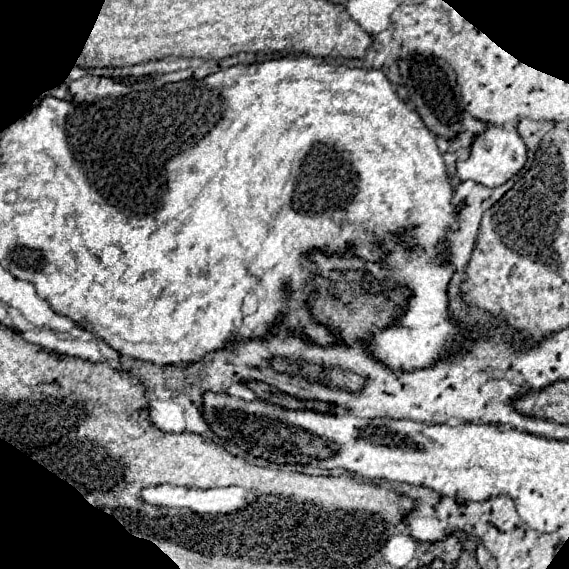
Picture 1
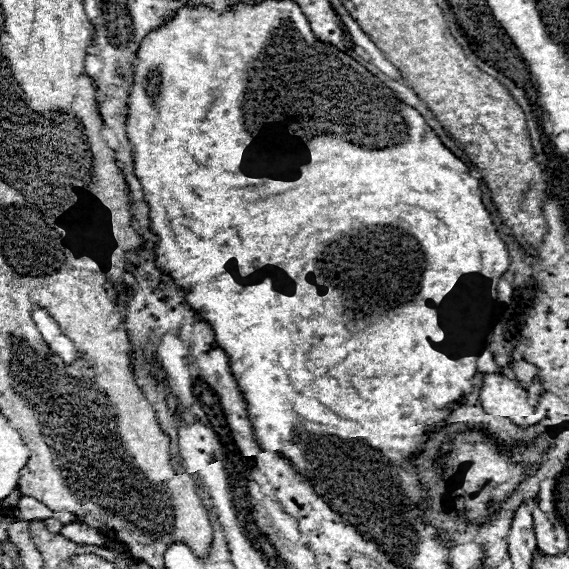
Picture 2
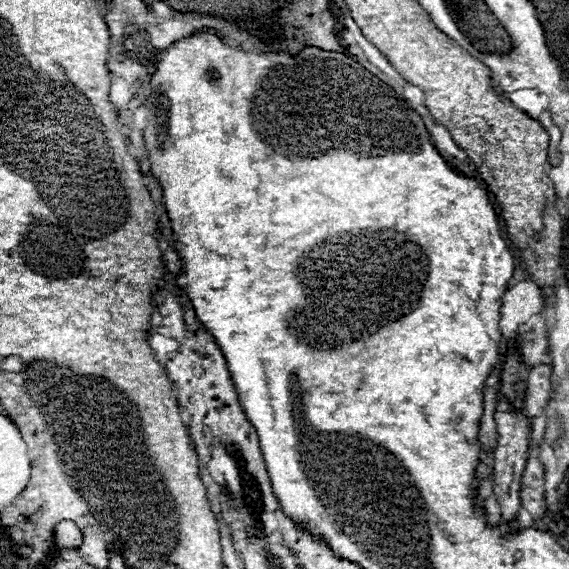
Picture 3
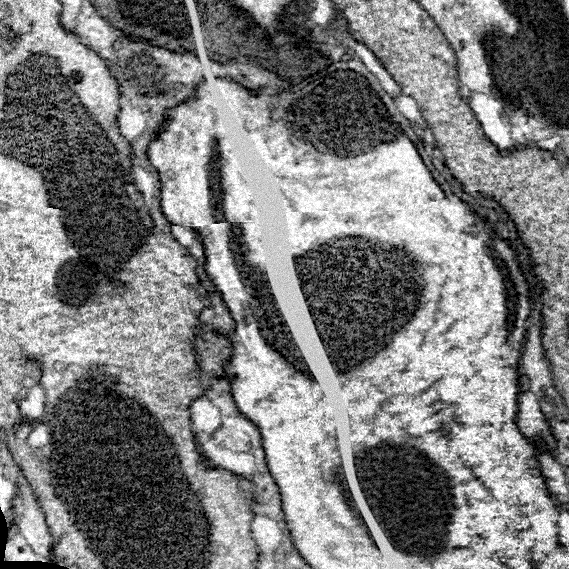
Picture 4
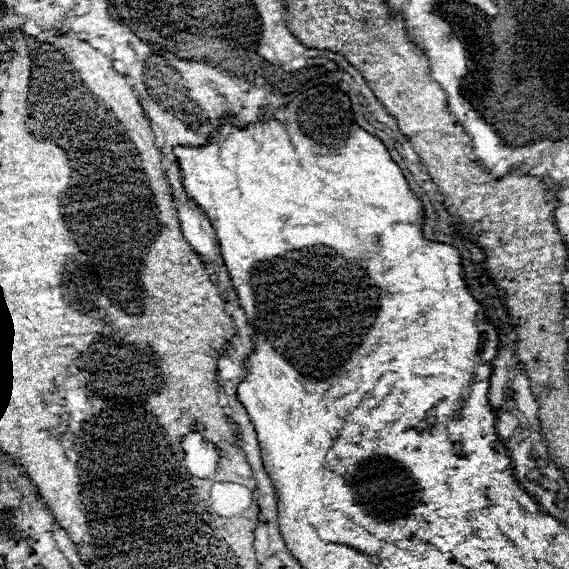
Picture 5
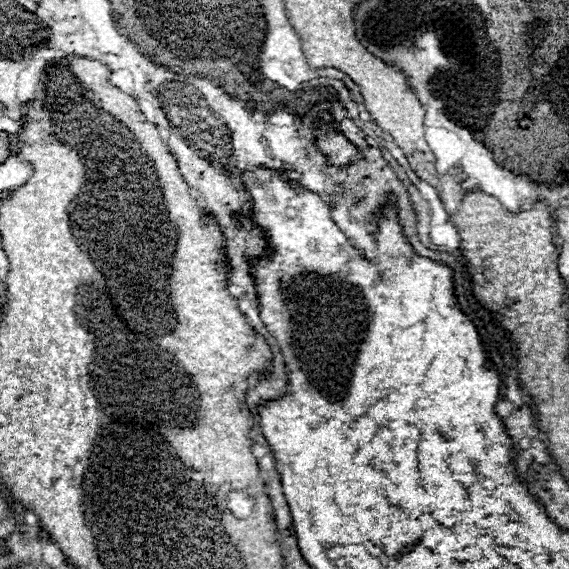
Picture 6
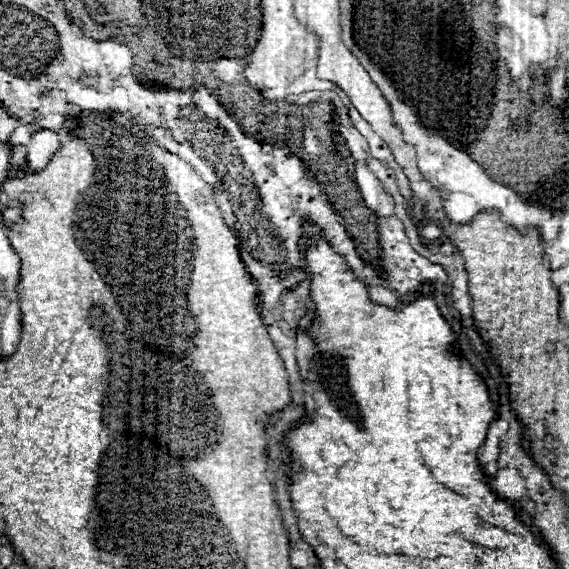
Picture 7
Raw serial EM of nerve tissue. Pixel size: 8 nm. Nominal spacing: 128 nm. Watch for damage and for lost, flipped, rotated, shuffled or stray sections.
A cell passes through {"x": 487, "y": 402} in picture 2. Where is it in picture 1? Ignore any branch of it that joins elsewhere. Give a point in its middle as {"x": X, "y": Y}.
{"x": 499, "y": 152}

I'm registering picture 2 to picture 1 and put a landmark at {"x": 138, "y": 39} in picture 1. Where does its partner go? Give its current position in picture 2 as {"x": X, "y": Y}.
{"x": 392, "y": 23}

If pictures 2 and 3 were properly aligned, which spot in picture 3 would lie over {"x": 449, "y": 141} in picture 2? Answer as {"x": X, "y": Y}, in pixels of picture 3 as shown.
{"x": 455, "y": 140}

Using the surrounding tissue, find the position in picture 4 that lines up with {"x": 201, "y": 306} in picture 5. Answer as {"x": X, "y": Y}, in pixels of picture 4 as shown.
{"x": 206, "y": 316}

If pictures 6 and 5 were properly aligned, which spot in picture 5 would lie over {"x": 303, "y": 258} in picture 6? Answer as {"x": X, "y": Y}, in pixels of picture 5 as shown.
{"x": 296, "y": 251}

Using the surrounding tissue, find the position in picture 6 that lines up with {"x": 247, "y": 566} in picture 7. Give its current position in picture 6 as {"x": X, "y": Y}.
{"x": 247, "y": 566}

